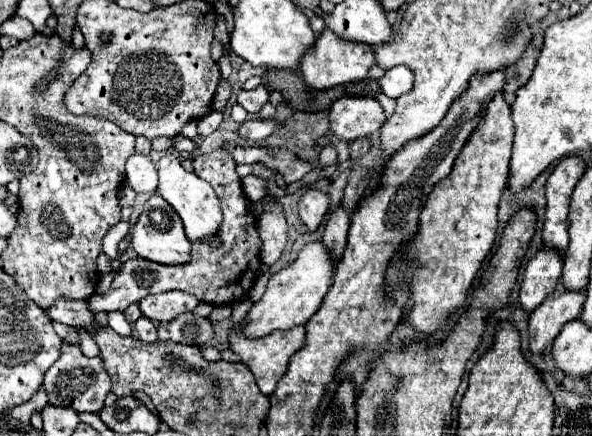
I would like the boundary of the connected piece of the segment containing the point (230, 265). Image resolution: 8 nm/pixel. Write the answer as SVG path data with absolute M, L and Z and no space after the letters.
M211 151L207 155L199 155L193 159L195 173L209 181L215 189L221 209L223 209L223 223L217 231L219 247L211 247L209 243L197 239L191 241L191 259L183 265L161 265L155 261L147 261L141 257L127 259L119 273L115 275L111 287L103 295L93 295L89 299L89 307L99 311L125 311L127 305L141 301L143 297L151 293L165 293L165 291L185 291L197 297L199 303L213 303L213 305L229 305L237 301L245 301L249 297L249 291L259 275L261 267L261 249L263 239L257 233L257 219L251 213L249 199L243 193L241 177L237 175L235 159L227 151Z

